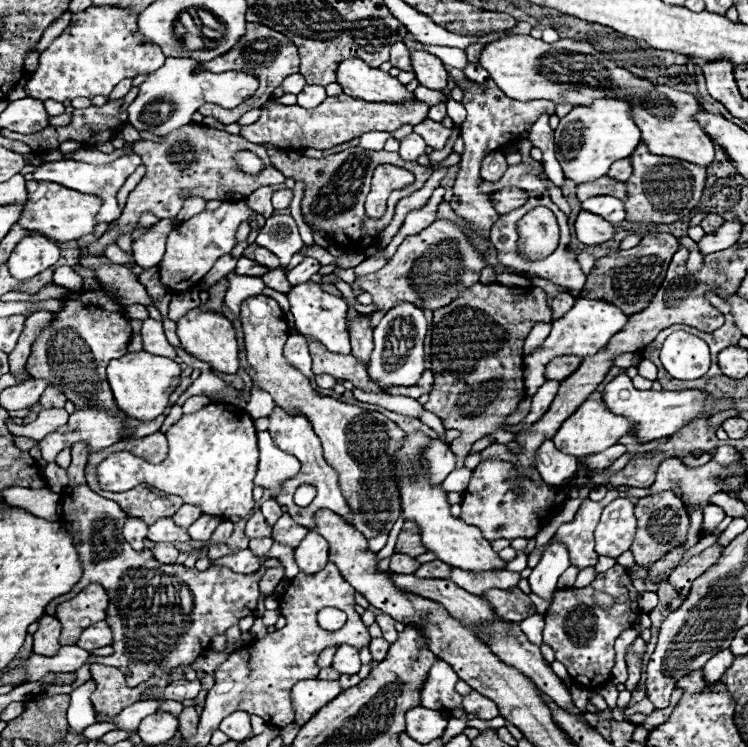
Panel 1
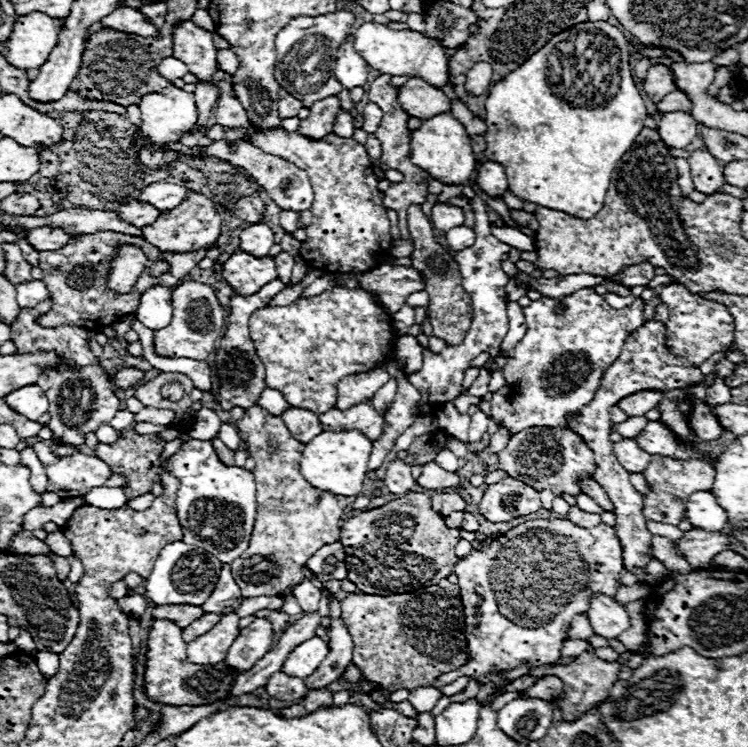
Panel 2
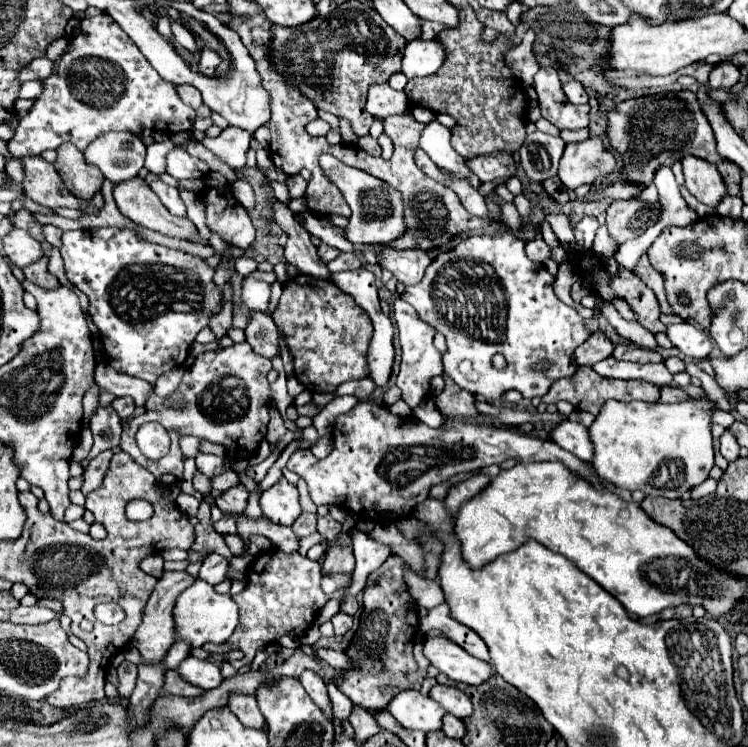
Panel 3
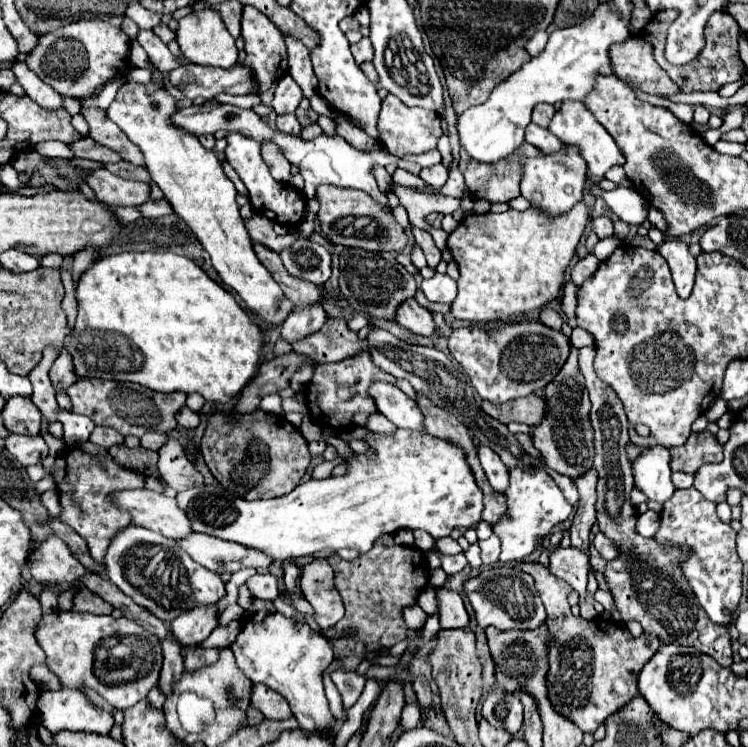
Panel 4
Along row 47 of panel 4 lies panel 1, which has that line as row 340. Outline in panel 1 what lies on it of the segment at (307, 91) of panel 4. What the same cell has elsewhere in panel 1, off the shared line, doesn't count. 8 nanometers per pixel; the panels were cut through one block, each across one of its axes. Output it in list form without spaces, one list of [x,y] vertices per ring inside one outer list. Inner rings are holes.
[[[290,334],[286,344],[284,344],[284,358],[290,362],[290,366],[298,368],[306,378],[314,378],[312,370],[310,370],[310,352],[308,352],[308,344],[302,336],[298,334]]]

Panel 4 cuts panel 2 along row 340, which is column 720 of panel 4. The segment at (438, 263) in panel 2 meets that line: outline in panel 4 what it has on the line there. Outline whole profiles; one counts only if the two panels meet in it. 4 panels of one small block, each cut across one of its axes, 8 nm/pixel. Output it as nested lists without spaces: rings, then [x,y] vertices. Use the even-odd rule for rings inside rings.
[[[708,430],[700,434],[690,434],[686,444],[670,448],[672,454],[672,470],[680,470],[686,474],[696,474],[700,466],[722,460],[722,444],[718,444],[716,436]]]

